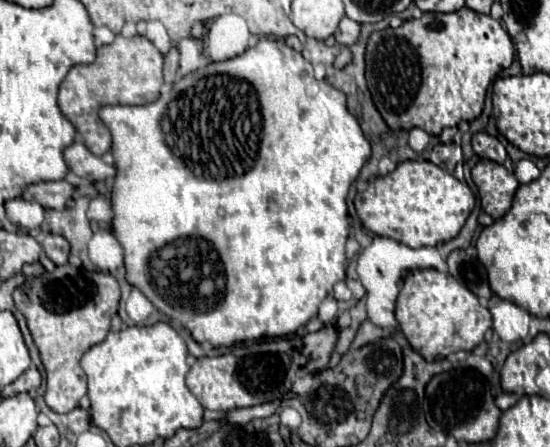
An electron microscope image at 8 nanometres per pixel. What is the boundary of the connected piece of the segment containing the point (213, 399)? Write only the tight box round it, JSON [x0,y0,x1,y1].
[186,326,338,412]

